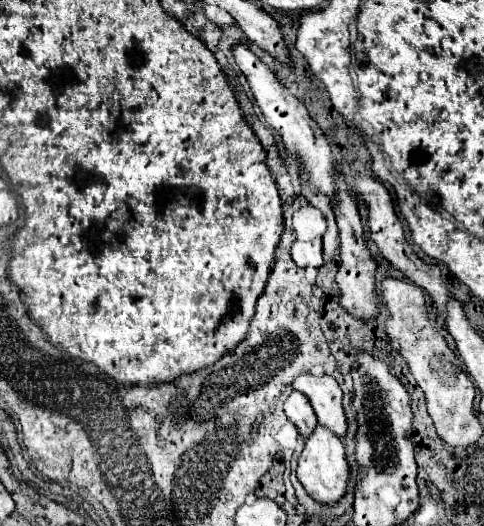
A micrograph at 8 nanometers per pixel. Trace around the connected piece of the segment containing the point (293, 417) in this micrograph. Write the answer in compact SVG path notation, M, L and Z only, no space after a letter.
M300 392L290 394L290 398L284 404L284 412L304 438L308 438L318 424L312 406L308 406L308 398L304 398L304 394L300 394Z

